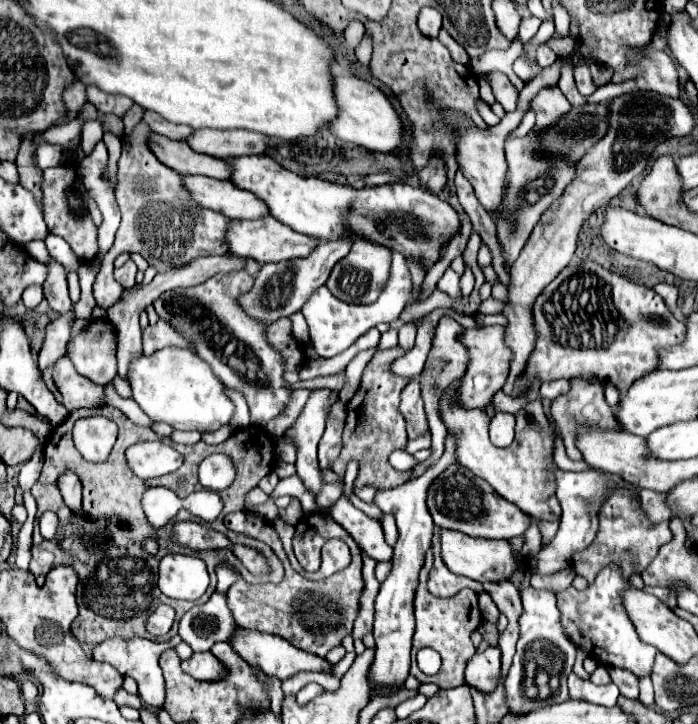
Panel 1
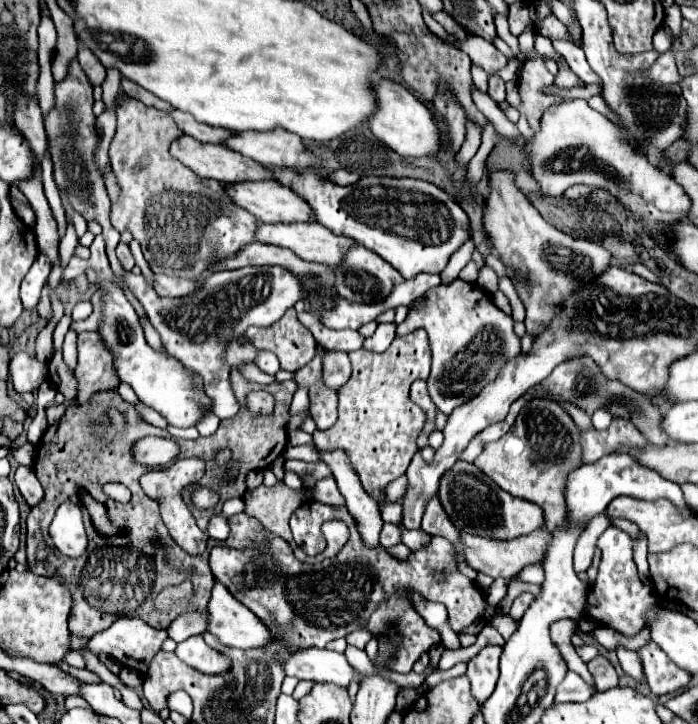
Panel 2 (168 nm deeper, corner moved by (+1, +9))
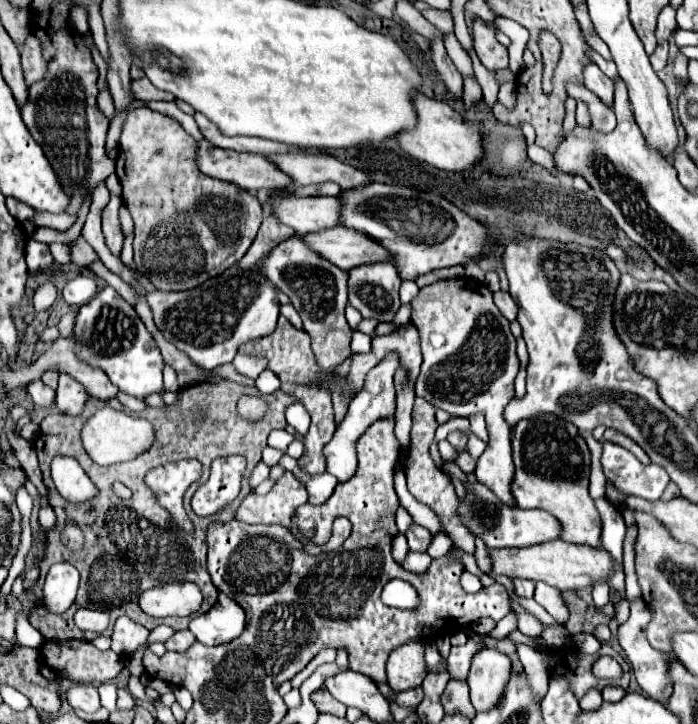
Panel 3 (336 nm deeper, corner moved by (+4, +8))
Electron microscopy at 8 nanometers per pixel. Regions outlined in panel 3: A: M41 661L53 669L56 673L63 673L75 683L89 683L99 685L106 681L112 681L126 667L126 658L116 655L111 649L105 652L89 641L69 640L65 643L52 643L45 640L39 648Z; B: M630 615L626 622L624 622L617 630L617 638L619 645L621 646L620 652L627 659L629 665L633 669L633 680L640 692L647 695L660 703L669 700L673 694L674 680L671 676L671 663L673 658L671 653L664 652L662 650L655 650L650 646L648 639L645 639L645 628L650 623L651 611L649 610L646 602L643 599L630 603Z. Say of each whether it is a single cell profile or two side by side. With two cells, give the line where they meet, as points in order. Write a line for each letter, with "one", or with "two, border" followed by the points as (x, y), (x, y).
A: one
B: one

